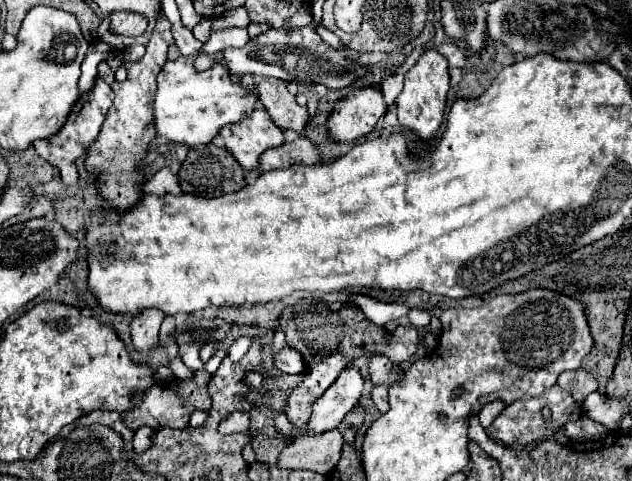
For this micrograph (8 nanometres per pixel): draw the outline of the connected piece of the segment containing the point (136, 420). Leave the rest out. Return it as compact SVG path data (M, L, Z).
M195 371L195 377L191 381L171 381L171 383L161 383L153 385L149 391L145 391L141 405L135 409L123 413L123 423L129 429L139 429L141 425L149 425L151 429L159 427L171 427L171 429L185 429L189 425L189 415L193 411L207 411L207 381L209 375L207 371Z

